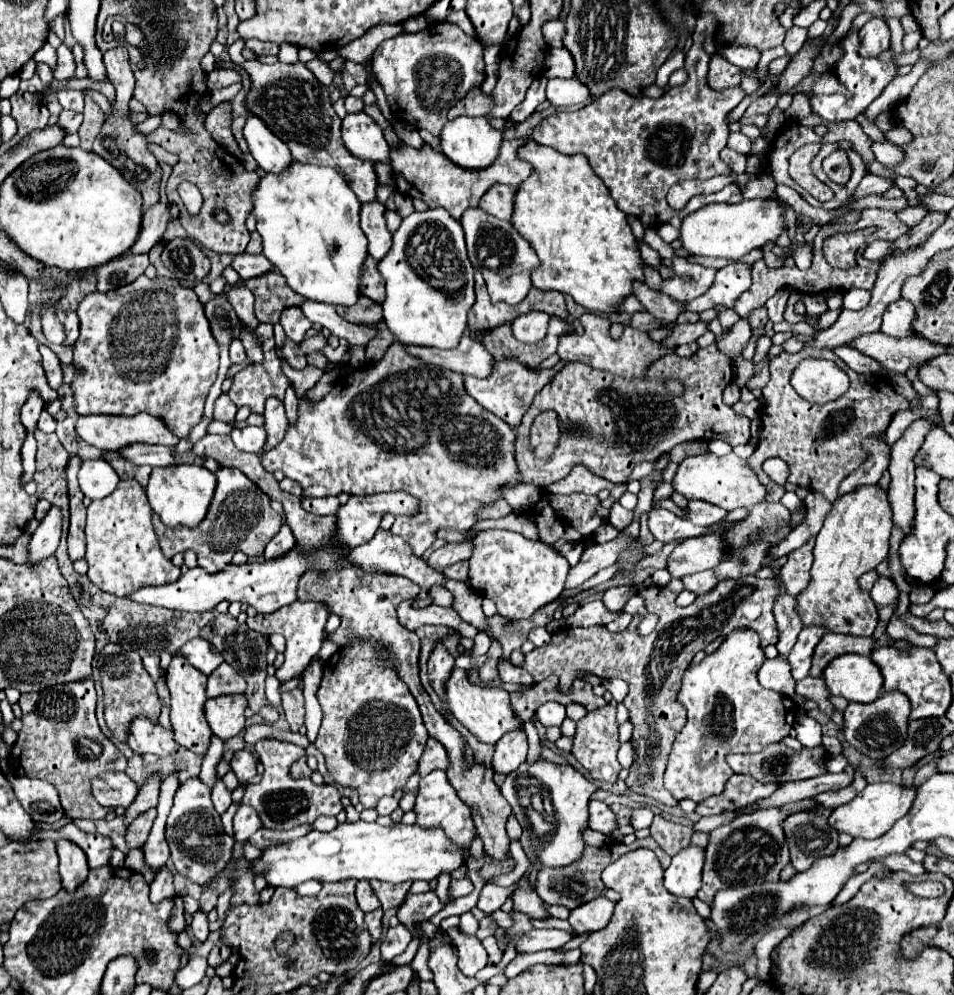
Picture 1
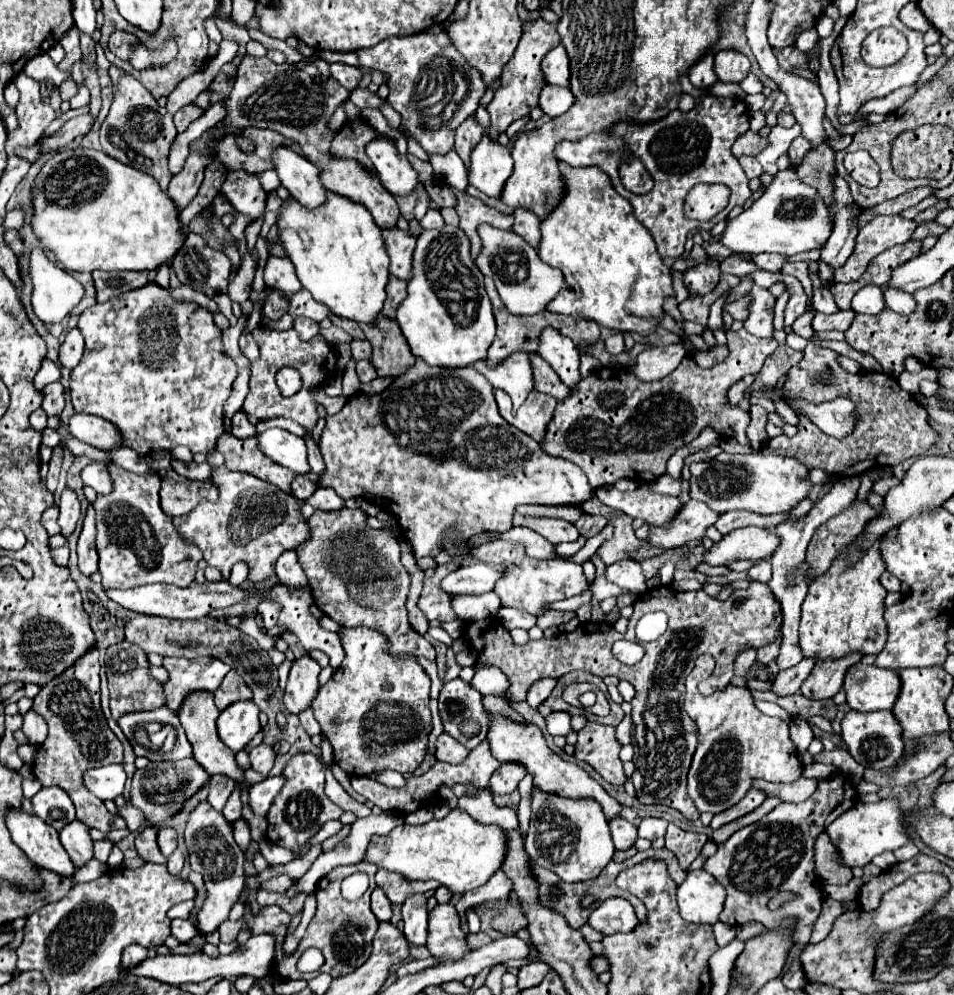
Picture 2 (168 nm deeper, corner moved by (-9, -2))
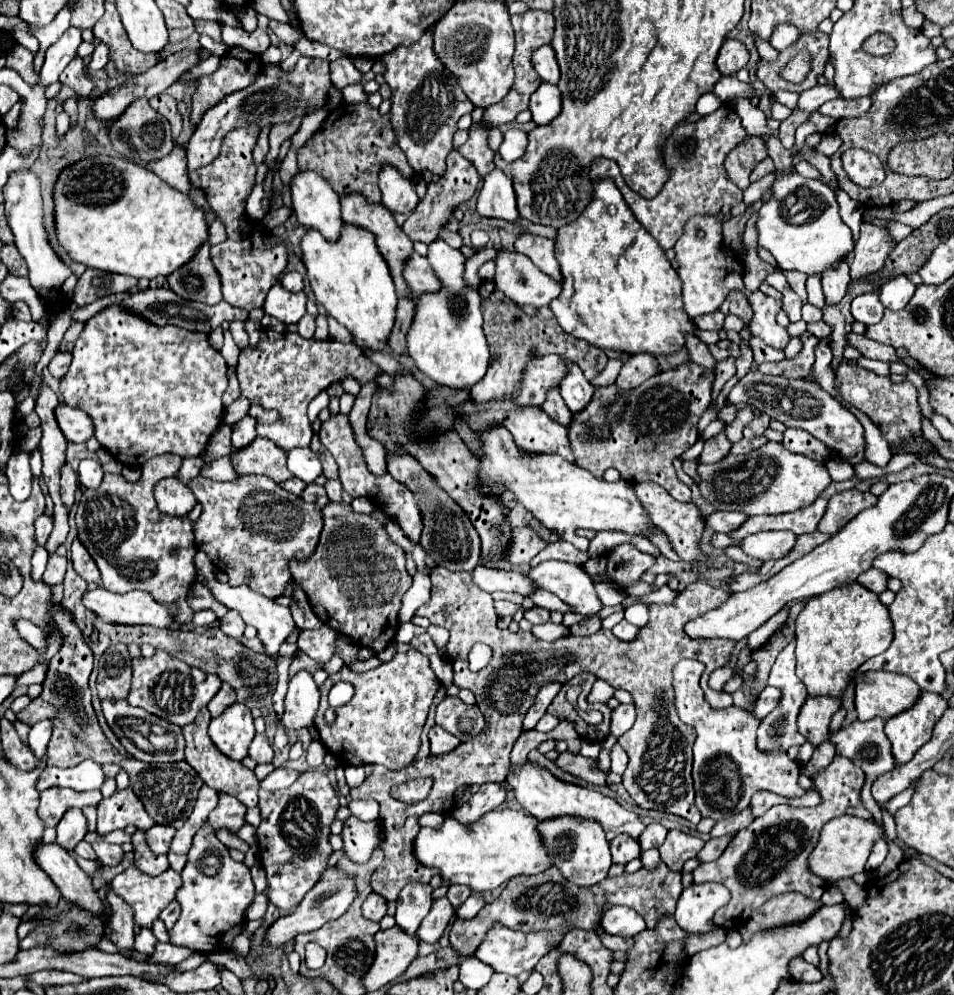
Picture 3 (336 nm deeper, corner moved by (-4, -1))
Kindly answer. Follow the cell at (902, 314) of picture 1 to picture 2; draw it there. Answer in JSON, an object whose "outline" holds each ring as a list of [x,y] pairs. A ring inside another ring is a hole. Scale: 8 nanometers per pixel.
{"outline":[[[897,287],[885,289],[885,305],[887,309],[899,313],[899,315],[911,315],[915,311],[915,299],[911,293],[901,291]]]}

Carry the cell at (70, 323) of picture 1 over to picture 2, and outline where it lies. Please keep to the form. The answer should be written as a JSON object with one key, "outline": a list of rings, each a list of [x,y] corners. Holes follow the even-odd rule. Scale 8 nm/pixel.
{"outline":[[[77,327],[71,329],[65,335],[65,339],[63,339],[61,347],[59,347],[59,363],[61,363],[61,367],[67,367],[67,369],[77,367],[79,361],[81,361],[81,355],[83,355],[83,345],[85,343],[83,343],[81,331]]]}

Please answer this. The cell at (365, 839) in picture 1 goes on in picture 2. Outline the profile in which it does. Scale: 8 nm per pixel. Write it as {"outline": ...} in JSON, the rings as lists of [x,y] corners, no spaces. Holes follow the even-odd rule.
{"outline":[[[451,809],[441,821],[425,825],[399,825],[389,835],[371,841],[365,859],[377,867],[401,873],[409,879],[435,879],[449,891],[463,895],[485,885],[503,865],[507,855],[507,835],[499,825],[481,825],[465,809]]]}

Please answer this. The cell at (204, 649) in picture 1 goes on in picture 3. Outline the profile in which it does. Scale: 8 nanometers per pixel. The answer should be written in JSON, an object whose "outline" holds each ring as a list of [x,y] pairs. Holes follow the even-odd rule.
{"outline":[[[156,650],[152,658],[140,658],[140,660],[132,658],[132,668],[134,668],[134,676],[132,676],[128,702],[178,726],[190,724],[222,686],[222,680],[218,676],[206,674],[202,670],[194,670],[186,666],[182,660],[172,658],[164,650]]]}

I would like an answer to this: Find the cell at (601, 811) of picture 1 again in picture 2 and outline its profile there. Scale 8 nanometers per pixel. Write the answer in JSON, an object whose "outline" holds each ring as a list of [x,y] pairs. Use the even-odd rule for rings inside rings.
{"outline":[[[615,819],[615,823],[609,823],[613,843],[617,851],[627,851],[637,841],[637,827],[631,825],[627,819]]]}

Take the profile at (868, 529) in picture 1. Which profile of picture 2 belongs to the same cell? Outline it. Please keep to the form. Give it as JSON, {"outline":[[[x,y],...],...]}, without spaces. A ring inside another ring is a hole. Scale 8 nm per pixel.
{"outline":[[[875,543],[867,555],[863,555],[863,559],[855,565],[847,565],[847,551],[851,549],[851,545],[847,545],[837,559],[833,561],[833,565],[829,567],[827,573],[819,575],[815,579],[815,583],[809,585],[809,593],[805,597],[803,603],[803,615],[801,615],[801,627],[799,627],[799,645],[803,651],[803,657],[815,659],[815,661],[825,661],[825,659],[841,659],[849,653],[863,653],[863,655],[877,655],[883,651],[885,643],[887,643],[887,623],[885,623],[885,595],[887,591],[883,589],[883,585],[879,583],[879,575],[885,571],[883,561],[879,559],[879,543]]]}

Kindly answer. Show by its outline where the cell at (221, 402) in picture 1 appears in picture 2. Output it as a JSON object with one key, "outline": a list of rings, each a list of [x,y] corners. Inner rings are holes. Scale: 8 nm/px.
{"outline":[[[237,411],[235,417],[233,417],[233,431],[231,431],[231,433],[233,433],[237,439],[247,439],[247,437],[257,435],[257,429],[255,429],[255,425],[249,423],[249,419],[247,419],[245,413]]]}

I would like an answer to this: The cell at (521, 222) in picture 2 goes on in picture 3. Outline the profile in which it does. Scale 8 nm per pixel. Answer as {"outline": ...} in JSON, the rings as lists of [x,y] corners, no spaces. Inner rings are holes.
{"outline":[[[522,234],[516,240],[514,248],[526,254],[544,274],[548,274],[554,280],[560,280],[560,266],[554,258],[554,240],[534,234]]]}

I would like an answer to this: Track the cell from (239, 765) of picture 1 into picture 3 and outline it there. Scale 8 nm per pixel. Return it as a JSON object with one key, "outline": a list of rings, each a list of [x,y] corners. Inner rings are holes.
{"outline":[[[264,734],[254,736],[254,740],[248,748],[248,756],[252,760],[256,760],[258,764],[270,764],[272,762],[272,746]]]}

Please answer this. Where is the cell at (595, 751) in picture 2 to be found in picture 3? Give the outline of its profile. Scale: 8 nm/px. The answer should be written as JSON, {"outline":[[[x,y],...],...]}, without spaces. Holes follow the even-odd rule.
{"outline":[[[570,750],[562,752],[556,760],[556,764],[568,772],[572,772],[574,776],[580,776],[584,778],[586,782],[592,782],[592,784],[604,784],[606,778],[608,778],[608,772],[600,770],[598,768],[598,760],[592,760],[592,758],[586,758],[582,754],[572,754]]]}

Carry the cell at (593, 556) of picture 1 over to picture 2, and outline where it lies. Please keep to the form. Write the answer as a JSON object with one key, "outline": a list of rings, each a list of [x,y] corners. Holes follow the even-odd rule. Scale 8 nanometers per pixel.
{"outline":[[[689,501],[683,505],[683,511],[667,525],[667,527],[653,527],[649,543],[665,549],[681,547],[689,539],[705,537],[705,531],[715,525],[719,513],[709,509],[701,501]]]}

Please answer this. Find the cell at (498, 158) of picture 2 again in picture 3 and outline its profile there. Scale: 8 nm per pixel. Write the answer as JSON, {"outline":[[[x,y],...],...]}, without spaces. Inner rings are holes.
{"outline":[[[500,168],[490,170],[490,174],[482,178],[476,210],[480,216],[496,216],[496,218],[516,222],[518,210],[516,210],[512,180]]]}

